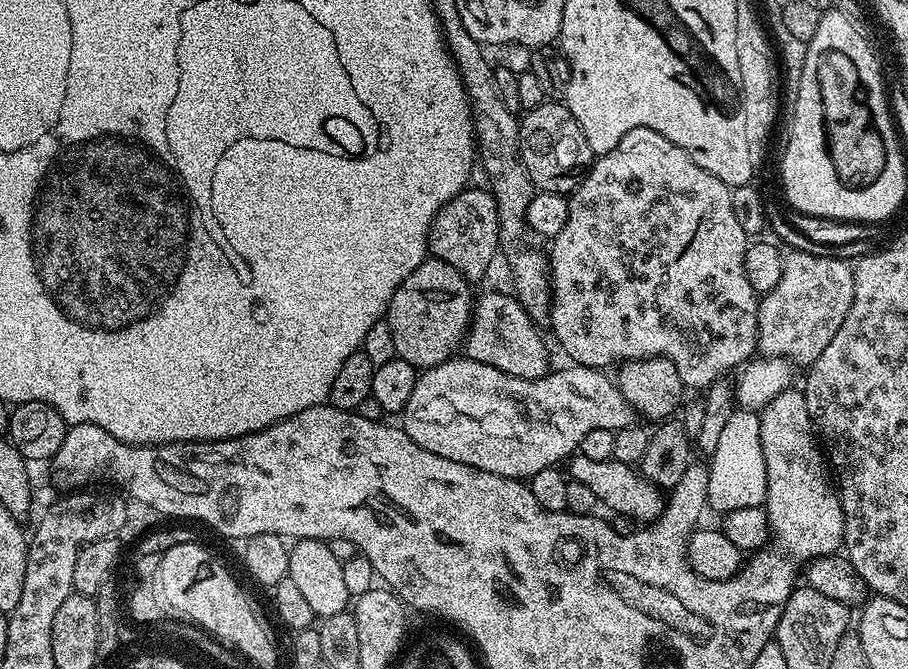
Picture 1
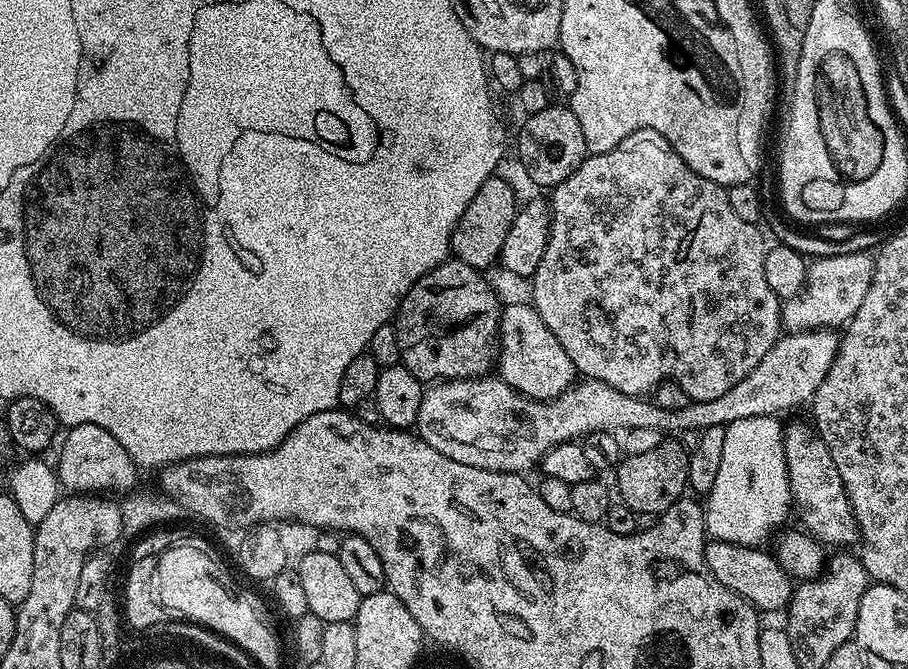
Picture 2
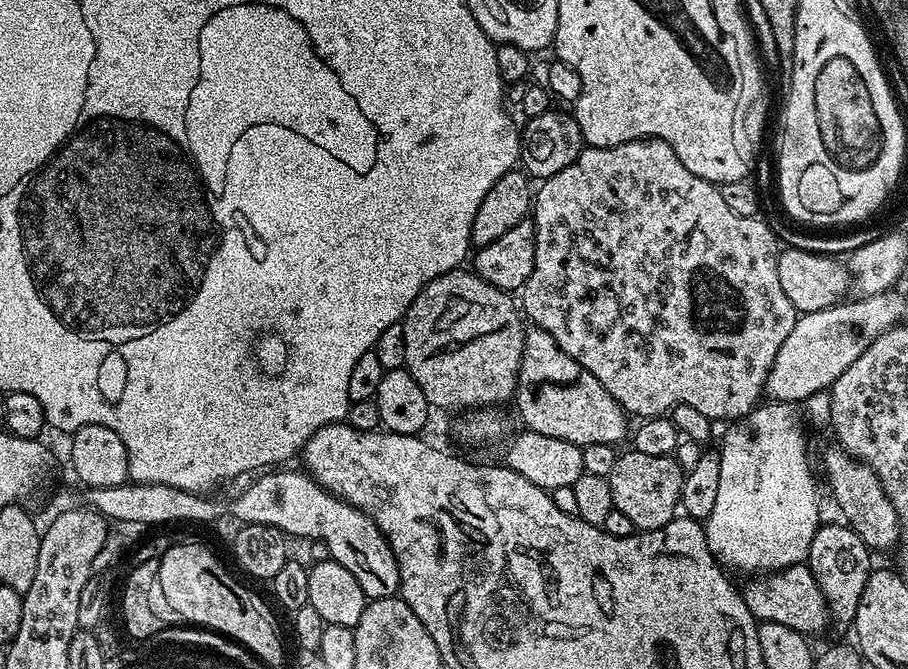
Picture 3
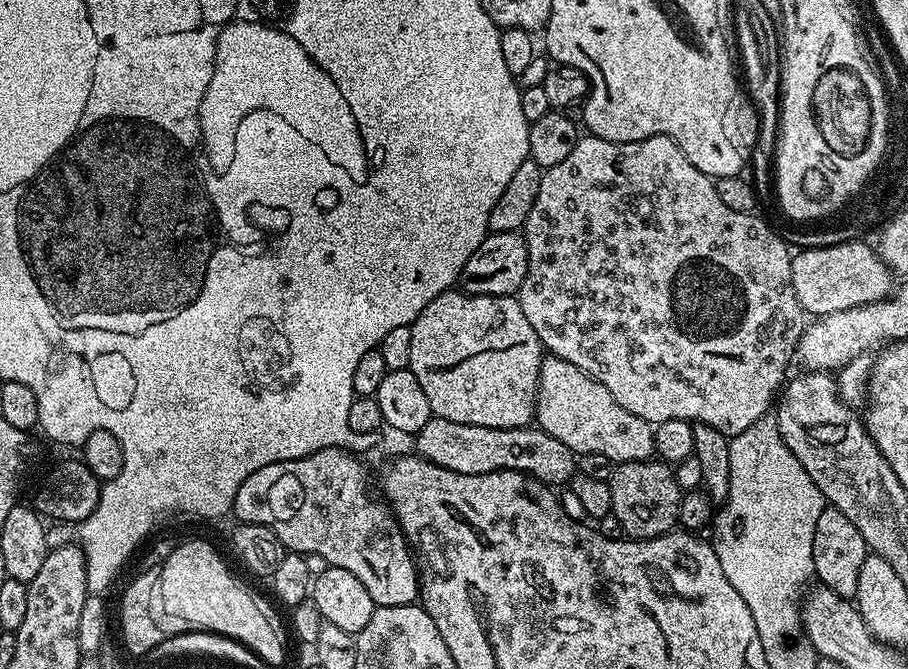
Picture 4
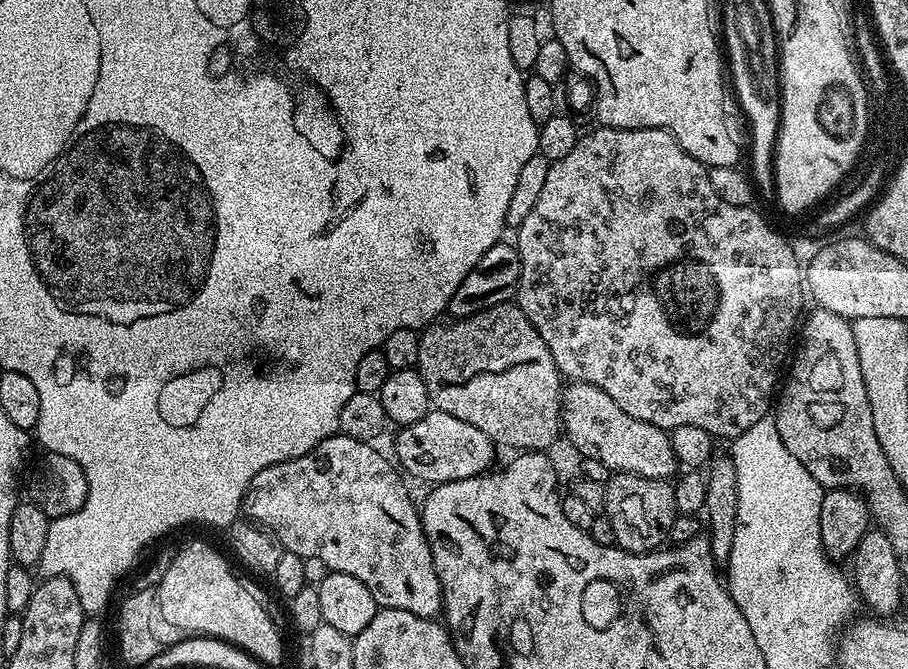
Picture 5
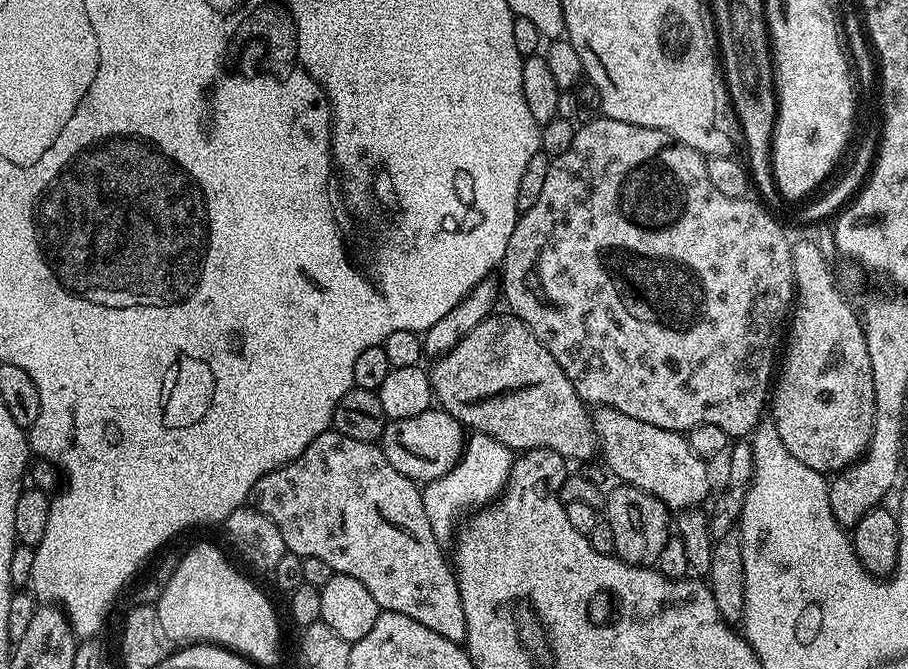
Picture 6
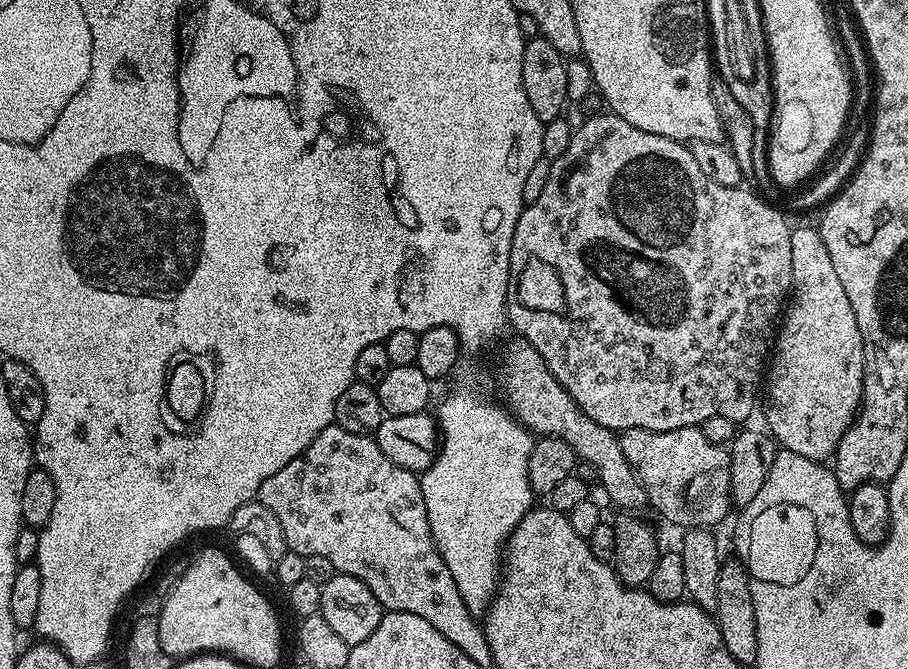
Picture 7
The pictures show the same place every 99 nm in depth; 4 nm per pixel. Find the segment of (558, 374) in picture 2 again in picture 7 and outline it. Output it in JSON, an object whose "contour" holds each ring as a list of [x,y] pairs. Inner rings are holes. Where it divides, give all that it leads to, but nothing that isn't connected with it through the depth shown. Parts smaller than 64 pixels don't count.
{"contour":[[[699,426],[655,432],[626,428],[619,433],[622,454],[642,482],[649,505],[680,530],[707,529],[733,507],[730,490],[730,458],[723,444],[710,442]]]}

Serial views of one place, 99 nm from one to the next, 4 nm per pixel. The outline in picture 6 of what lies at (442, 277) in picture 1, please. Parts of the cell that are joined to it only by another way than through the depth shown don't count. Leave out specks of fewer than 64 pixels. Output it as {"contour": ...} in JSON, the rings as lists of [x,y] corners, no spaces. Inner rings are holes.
{"contour":[[[487,316],[466,338],[444,353],[430,368],[435,403],[454,417],[465,429],[492,436],[513,450],[549,448],[576,462],[588,462],[597,451],[596,432],[592,429],[589,405],[574,390],[570,378],[554,362],[554,354],[534,338],[517,316]]]}

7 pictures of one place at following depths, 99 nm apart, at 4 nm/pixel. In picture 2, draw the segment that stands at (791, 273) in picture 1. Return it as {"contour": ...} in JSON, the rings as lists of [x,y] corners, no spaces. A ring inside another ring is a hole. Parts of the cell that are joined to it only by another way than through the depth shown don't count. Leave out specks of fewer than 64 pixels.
{"contour":[[[868,252],[813,259],[808,264],[808,277],[804,280],[802,291],[783,301],[780,310],[781,325],[788,332],[815,332],[818,328],[836,330],[847,325],[858,306],[862,306],[866,290],[870,290],[873,263],[873,257]]]}

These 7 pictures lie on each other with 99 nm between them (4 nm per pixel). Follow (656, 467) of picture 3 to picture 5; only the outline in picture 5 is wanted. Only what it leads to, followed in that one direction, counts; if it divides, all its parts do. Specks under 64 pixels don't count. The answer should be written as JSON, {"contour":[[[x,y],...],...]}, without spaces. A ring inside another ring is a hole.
{"contour":[[[617,472],[609,475],[608,483],[604,485],[604,510],[603,515],[610,518],[614,525],[616,544],[628,552],[654,552],[668,540],[670,526],[678,515],[675,506],[675,490],[668,480],[646,478],[629,472]]]}

